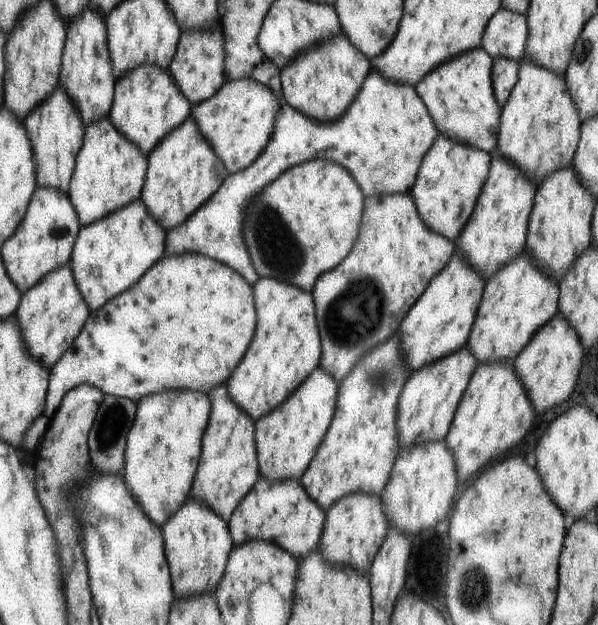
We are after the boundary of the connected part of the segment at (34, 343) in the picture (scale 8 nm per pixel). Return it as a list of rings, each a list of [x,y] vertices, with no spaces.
[[[70,263],[48,272],[38,284],[34,284],[24,294],[16,310],[16,322],[22,332],[22,340],[28,346],[28,352],[34,360],[44,366],[54,366],[64,352],[72,346],[74,339],[82,332],[84,323],[90,316],[90,308],[76,288]]]

